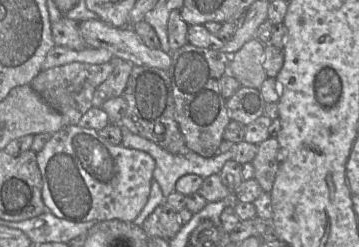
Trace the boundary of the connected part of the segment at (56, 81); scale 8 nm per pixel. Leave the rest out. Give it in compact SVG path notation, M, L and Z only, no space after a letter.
M113 58L102 64L71 62L46 70L42 69L29 85L51 108L60 113L63 126L78 125L81 117L92 107L96 88L114 70L116 59L119 58Z

